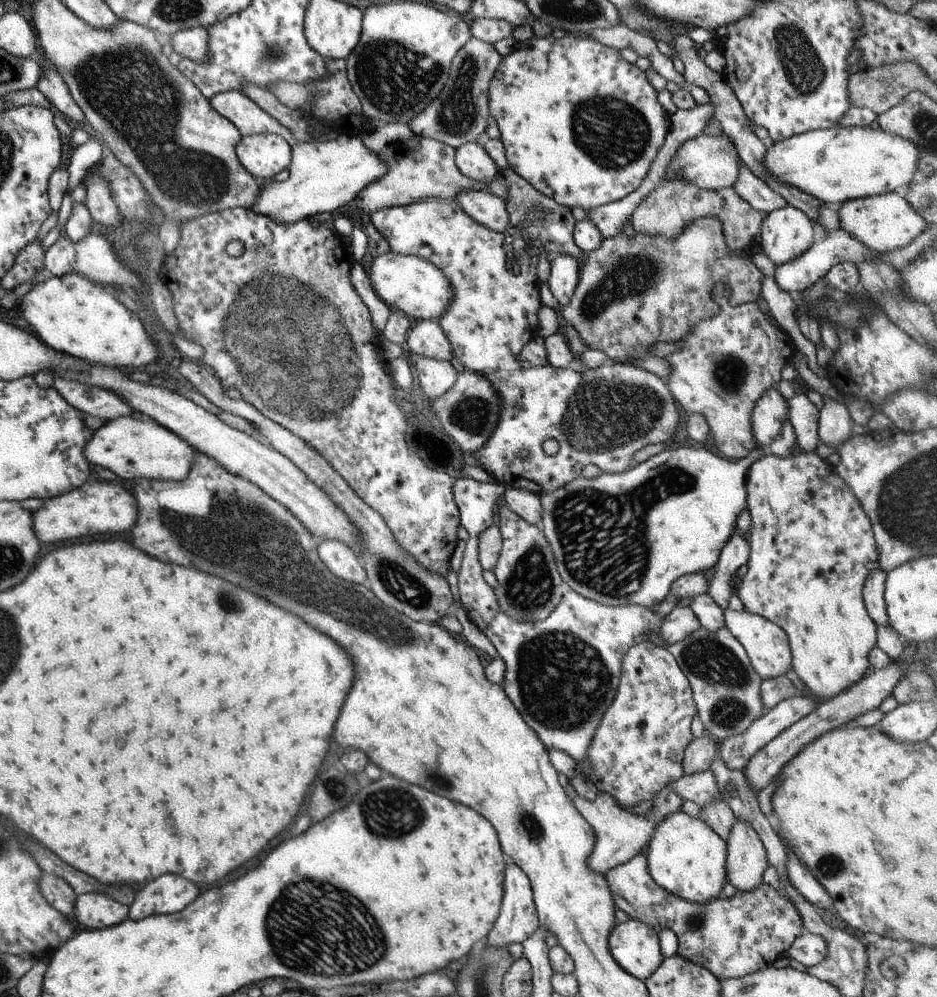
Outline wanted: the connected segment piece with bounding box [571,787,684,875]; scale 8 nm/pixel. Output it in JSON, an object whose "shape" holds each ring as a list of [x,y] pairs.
{"shape":[[[663,787],[651,798],[651,808],[644,815],[636,815],[622,809],[608,794],[597,792],[593,800],[585,800],[579,795],[572,798],[573,806],[591,825],[595,835],[593,850],[588,858],[588,865],[595,871],[605,874],[610,868],[622,865],[635,855],[641,854],[643,846],[647,846],[654,828],[667,816],[680,810],[684,800],[669,787]]]}

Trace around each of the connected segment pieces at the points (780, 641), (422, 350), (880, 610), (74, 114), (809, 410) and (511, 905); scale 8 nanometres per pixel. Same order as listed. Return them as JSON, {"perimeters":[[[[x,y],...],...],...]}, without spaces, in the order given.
{"perimeters":[[[[725,610],[724,626],[731,636],[743,647],[750,667],[762,678],[770,679],[785,675],[790,669],[790,650],[785,632],[776,624],[769,622],[766,618],[749,611]]],[[[418,319],[411,322],[405,338],[411,356],[449,361],[452,348],[449,346],[436,319]]],[[[881,568],[872,571],[863,583],[862,601],[869,618],[875,625],[879,624],[879,626],[891,628],[882,597],[885,579],[886,573]]],[[[53,67],[46,74],[41,75],[36,88],[47,98],[50,106],[57,108],[67,122],[82,122],[86,125],[84,114],[73,102],[65,81]]],[[[795,394],[786,401],[789,420],[793,434],[794,444],[805,452],[815,451],[818,440],[818,410],[805,394]]],[[[506,859],[502,882],[502,899],[497,918],[487,934],[486,945],[500,947],[504,944],[522,942],[535,932],[538,926],[537,920],[529,879],[513,861]]]]}

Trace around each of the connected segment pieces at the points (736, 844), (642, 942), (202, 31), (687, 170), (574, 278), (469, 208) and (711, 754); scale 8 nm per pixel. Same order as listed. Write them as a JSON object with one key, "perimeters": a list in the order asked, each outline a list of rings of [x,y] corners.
{"perimeters":[[[[736,820],[725,842],[726,882],[737,891],[752,891],[763,884],[763,871],[768,867],[766,852],[749,824]]],[[[635,919],[617,923],[611,929],[608,947],[615,962],[625,972],[642,981],[651,976],[663,958],[653,926]]],[[[191,27],[170,36],[173,51],[182,58],[201,63],[208,56],[208,32],[206,27]]],[[[724,133],[713,138],[703,134],[697,135],[685,140],[677,147],[665,167],[662,182],[679,178],[701,190],[729,188],[737,178],[738,162],[735,147]]],[[[556,255],[550,262],[547,278],[548,288],[561,307],[569,304],[578,283],[579,266],[577,259],[569,255]]],[[[467,189],[459,191],[453,201],[469,218],[493,232],[505,233],[504,230],[509,224],[509,216],[505,202],[498,196],[483,189]]],[[[704,728],[703,736],[692,738],[684,748],[682,769],[684,774],[693,774],[710,768],[711,761],[717,754],[718,743]]]]}

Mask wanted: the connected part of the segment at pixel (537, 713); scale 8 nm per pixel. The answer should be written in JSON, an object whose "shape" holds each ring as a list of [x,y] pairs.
{"shape":[[[459,477],[454,479],[452,484],[452,497],[455,506],[458,510],[460,525],[465,528],[468,532],[469,537],[465,540],[465,548],[463,550],[463,558],[461,560],[461,566],[459,574],[456,575],[457,578],[457,590],[459,595],[460,606],[464,609],[468,619],[490,640],[493,648],[497,651],[500,659],[504,662],[505,668],[503,673],[502,682],[500,687],[503,692],[507,695],[507,698],[511,701],[511,704],[516,708],[516,711],[521,715],[521,718],[525,721],[525,724],[529,724],[529,728],[537,735],[537,738],[544,744],[547,751],[553,749],[559,749],[571,756],[574,762],[577,764],[578,772],[581,772],[588,776],[588,765],[586,764],[586,748],[588,747],[589,741],[592,738],[593,731],[599,721],[601,720],[602,714],[605,712],[608,704],[611,704],[613,697],[616,693],[616,688],[618,687],[621,663],[623,655],[631,648],[633,645],[638,645],[639,643],[644,643],[649,641],[651,638],[651,632],[655,634],[655,638],[661,641],[661,647],[667,647],[667,644],[663,639],[660,638],[658,631],[660,630],[661,623],[664,621],[666,614],[671,612],[671,609],[675,607],[678,602],[678,598],[669,593],[659,604],[658,610],[654,611],[649,607],[644,607],[641,605],[625,605],[622,607],[610,607],[609,605],[602,605],[598,602],[592,601],[591,599],[586,599],[580,594],[577,594],[574,590],[565,589],[564,593],[561,595],[561,600],[559,604],[545,617],[545,620],[531,622],[531,621],[514,621],[509,618],[504,611],[498,607],[498,602],[496,596],[493,594],[493,589],[485,583],[485,580],[481,577],[482,568],[480,567],[477,551],[478,551],[478,534],[489,525],[493,524],[493,506],[495,504],[501,504],[504,496],[505,486],[499,483],[491,482],[479,482],[473,479],[468,479],[467,477]]]}

